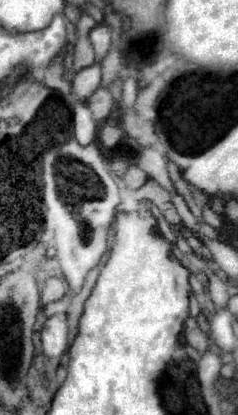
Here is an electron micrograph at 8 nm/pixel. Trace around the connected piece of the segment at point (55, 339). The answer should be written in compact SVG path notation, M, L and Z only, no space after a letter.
M56 314L46 320L42 328L42 348L50 360L60 360L68 350L68 326L64 314Z

